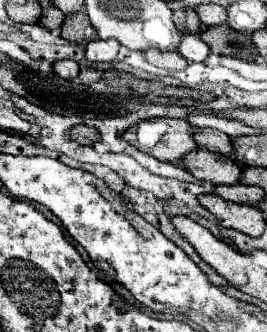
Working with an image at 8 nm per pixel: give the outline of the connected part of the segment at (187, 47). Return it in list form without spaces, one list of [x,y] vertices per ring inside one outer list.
[[[184,34],[176,50],[186,62],[204,62],[206,56],[210,54],[208,46],[200,40],[200,36],[194,34]]]

